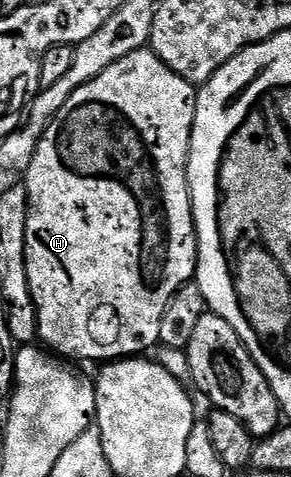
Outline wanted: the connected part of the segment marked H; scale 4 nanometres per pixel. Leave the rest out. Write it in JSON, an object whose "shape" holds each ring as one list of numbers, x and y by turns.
{"shape":[[150,47,139,48,133,54,113,62,109,70,85,82,85,86,73,90,69,102,65,102,65,106,61,106,61,110,57,110,57,114,49,122,25,177,27,189,25,242,29,286,33,302,37,306,39,340,52,353,70,358,72,361,99,360,98,362,135,358,146,353,143,352,146,348,156,347,159,344,161,318,173,294,177,294,181,286,196,279,199,267,199,240,195,236,196,218,191,209,191,191,187,185,187,159,191,153,196,95,196,85,169,70,169,66,165,66,165,62,161,62,161,58,157,58,157,54,151,51]]}

